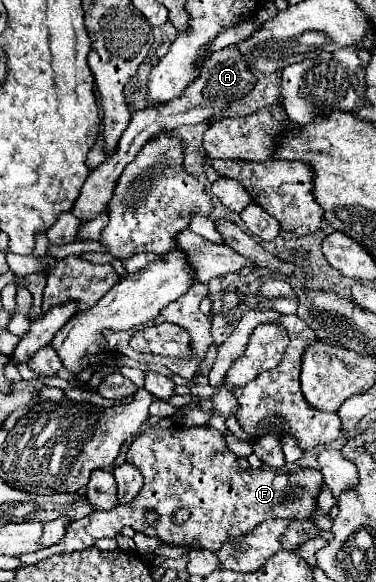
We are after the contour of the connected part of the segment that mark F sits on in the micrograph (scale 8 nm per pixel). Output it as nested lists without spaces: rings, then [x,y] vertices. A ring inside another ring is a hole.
[[[148,427],[130,445],[126,461],[134,463],[144,475],[144,487],[132,499],[132,503],[114,507],[110,511],[94,509],[94,515],[74,521],[60,543],[30,555],[18,555],[16,559],[22,559],[22,565],[34,565],[58,553],[80,551],[92,547],[92,543],[100,537],[118,537],[124,525],[130,525],[134,531],[142,531],[150,537],[158,537],[166,545],[186,545],[194,549],[216,551],[230,537],[244,535],[270,517],[310,517],[324,483],[318,469],[298,467],[292,473],[266,467],[242,469],[238,465],[238,457],[228,449],[224,435],[214,427]],[[146,509],[160,513],[160,521],[154,527],[144,525]],[[178,509],[190,511],[190,519],[182,525],[174,523],[174,513]]]

